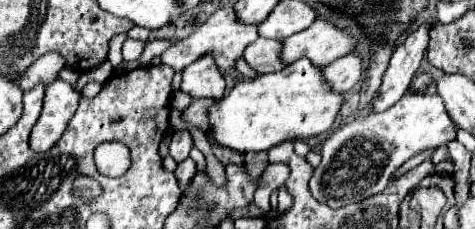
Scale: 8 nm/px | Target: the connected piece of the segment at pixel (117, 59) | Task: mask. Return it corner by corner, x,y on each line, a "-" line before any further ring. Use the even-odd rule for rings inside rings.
119,34
119,36
115,36
115,38
111,40
111,44
109,44
109,56
107,56
107,60
113,64
113,68
117,68
117,66
123,62
121,46
123,46
125,40
127,40
127,34

